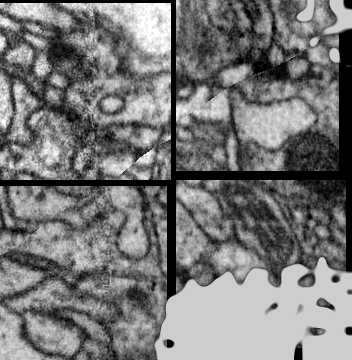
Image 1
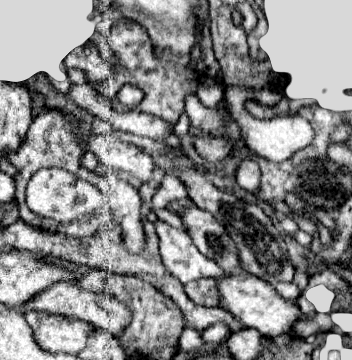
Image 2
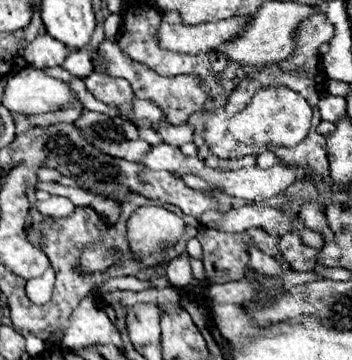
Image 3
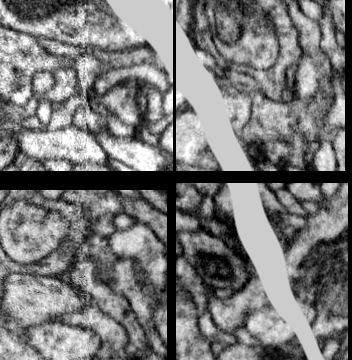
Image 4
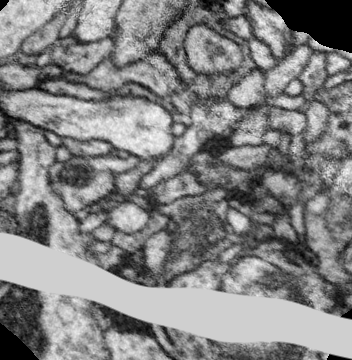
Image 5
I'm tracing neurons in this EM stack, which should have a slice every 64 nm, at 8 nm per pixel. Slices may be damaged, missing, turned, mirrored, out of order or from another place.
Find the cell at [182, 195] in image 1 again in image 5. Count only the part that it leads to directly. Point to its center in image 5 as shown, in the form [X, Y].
[83, 180]

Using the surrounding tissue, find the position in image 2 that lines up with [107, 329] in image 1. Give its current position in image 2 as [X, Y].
[107, 330]

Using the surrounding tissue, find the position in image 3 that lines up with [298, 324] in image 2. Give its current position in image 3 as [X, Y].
[10, 91]

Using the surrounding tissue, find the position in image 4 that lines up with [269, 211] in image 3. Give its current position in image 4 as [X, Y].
[79, 119]

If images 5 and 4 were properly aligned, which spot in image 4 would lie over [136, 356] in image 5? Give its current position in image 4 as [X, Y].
[330, 112]

